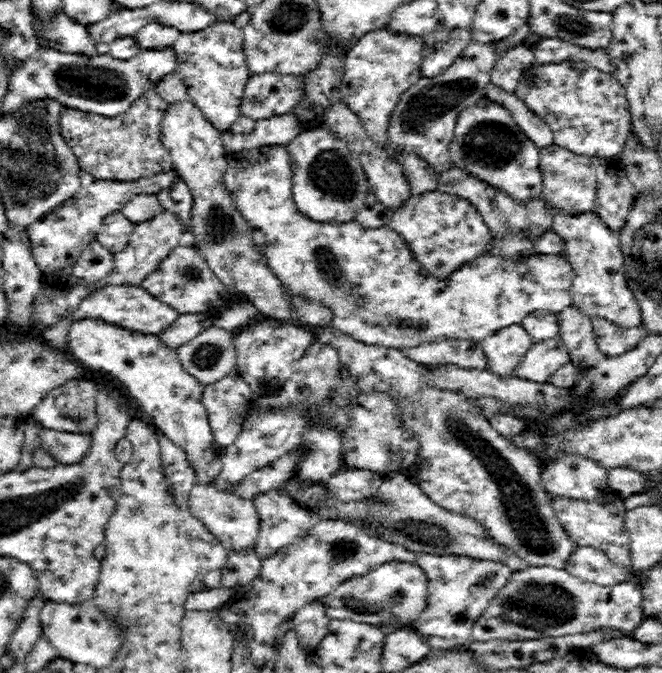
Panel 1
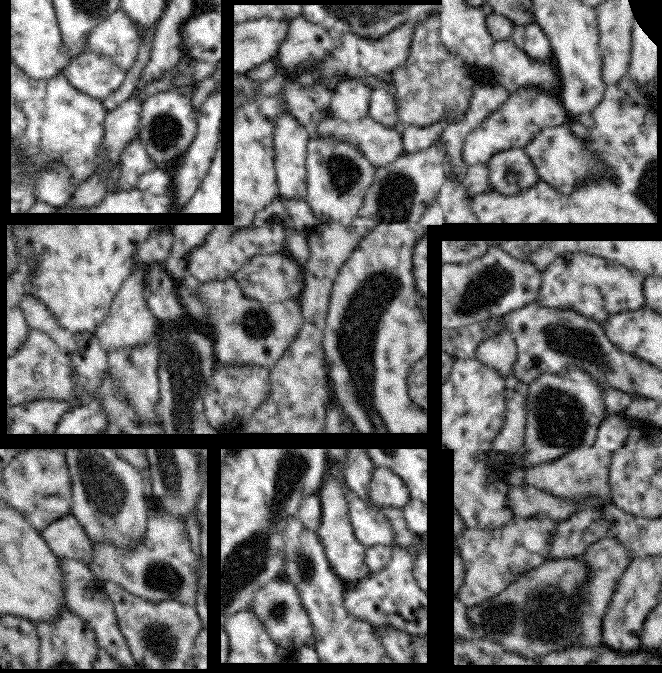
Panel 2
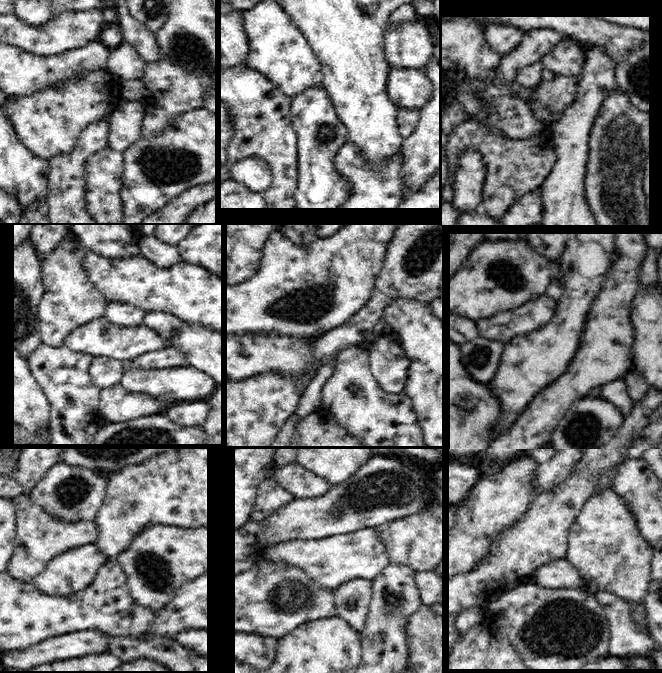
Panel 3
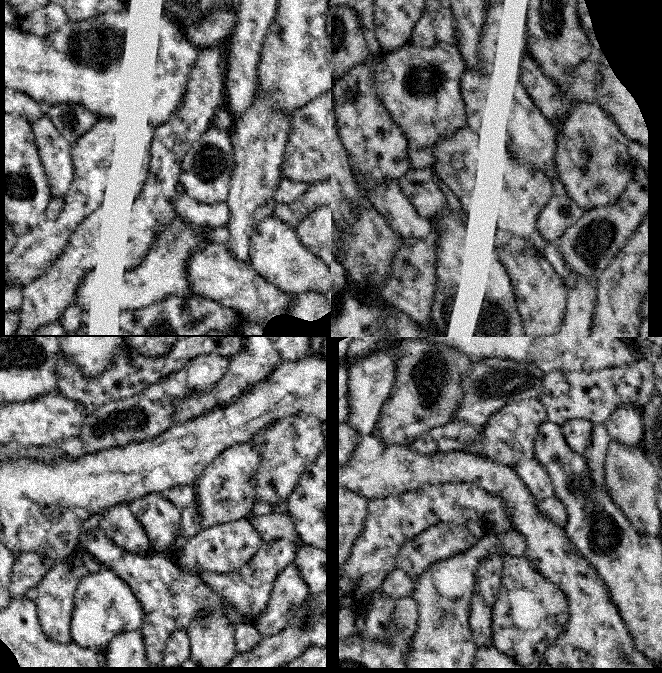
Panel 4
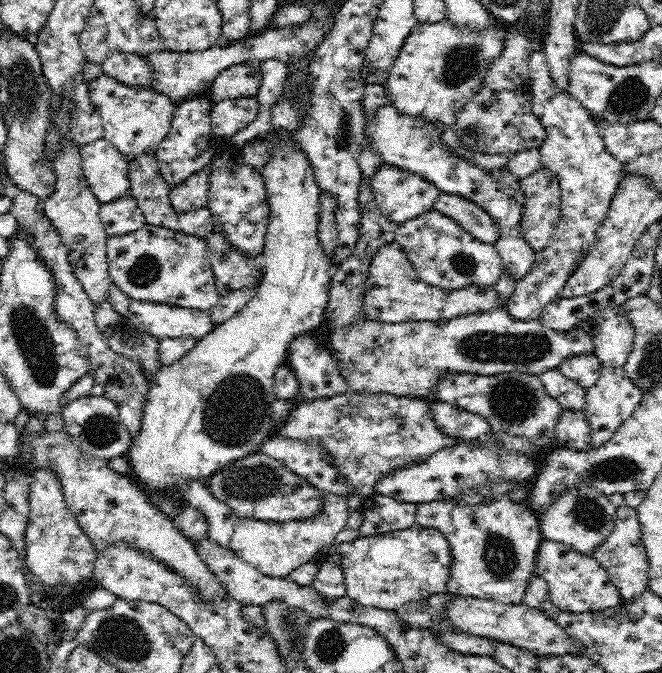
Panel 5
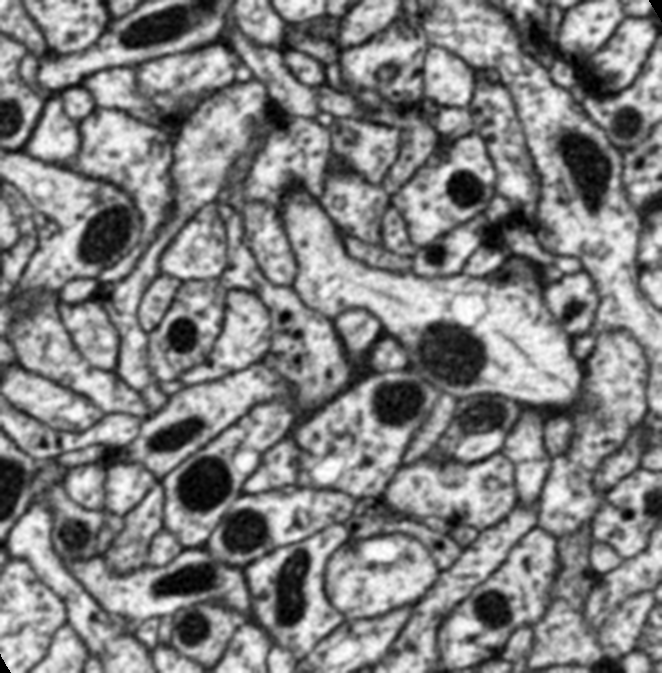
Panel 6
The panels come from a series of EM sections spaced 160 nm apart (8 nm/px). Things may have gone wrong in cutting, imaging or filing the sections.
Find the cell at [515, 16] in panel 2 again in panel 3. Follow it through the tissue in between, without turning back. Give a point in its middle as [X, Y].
[565, 57]

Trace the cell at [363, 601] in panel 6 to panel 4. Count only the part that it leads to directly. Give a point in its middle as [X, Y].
[512, 197]

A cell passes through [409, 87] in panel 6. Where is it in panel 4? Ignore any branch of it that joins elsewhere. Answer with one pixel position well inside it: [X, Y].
[213, 644]

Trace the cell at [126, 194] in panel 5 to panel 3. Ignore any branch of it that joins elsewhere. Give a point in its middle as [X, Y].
[525, 212]

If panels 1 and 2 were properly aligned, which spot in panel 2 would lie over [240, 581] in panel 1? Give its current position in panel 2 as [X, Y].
[77, 341]

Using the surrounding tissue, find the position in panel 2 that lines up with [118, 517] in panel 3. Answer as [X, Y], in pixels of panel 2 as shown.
[234, 582]

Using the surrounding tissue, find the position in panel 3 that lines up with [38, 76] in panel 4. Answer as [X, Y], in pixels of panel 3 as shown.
[431, 339]

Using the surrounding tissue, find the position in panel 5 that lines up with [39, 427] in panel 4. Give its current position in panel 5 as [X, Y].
[376, 52]

